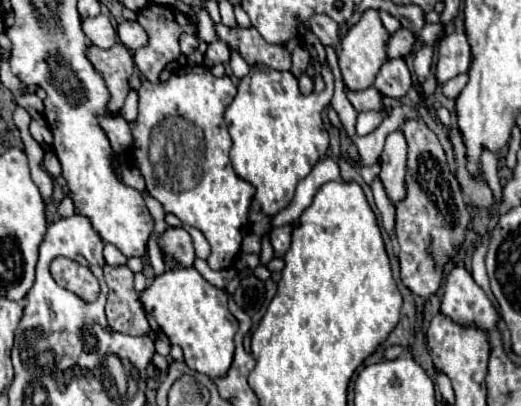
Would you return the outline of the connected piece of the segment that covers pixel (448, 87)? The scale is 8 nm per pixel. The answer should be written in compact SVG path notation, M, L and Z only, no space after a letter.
M453 78L443 84L443 94L449 98L455 98L465 88L465 84L467 84L467 78Z

